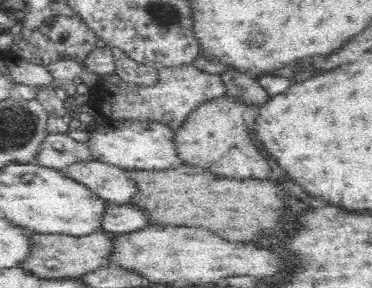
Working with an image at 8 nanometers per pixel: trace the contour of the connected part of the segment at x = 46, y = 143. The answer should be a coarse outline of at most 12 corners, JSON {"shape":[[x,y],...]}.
{"shape":[[48,133],[36,159],[61,170],[91,157],[84,142]]}

